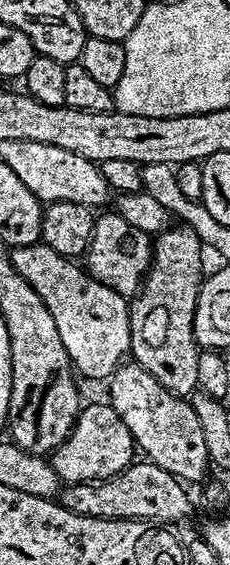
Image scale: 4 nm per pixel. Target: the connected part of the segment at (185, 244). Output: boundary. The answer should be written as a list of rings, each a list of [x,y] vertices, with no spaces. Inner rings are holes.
[[[187,224],[176,225],[160,231],[152,242],[152,264],[139,295],[144,310],[133,305],[128,312],[132,333],[130,354],[168,390],[188,396],[199,383],[198,360],[202,350],[195,338],[195,308],[204,262],[200,259],[199,236]]]

